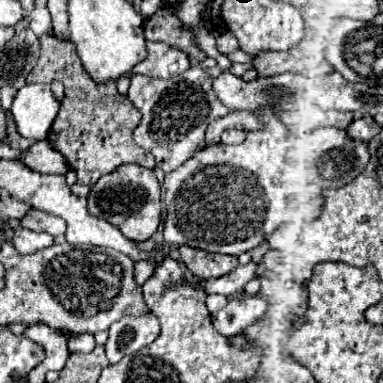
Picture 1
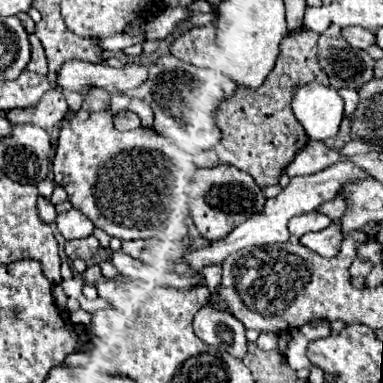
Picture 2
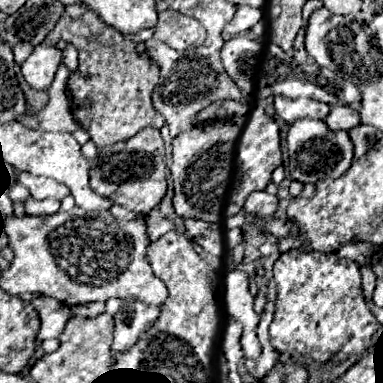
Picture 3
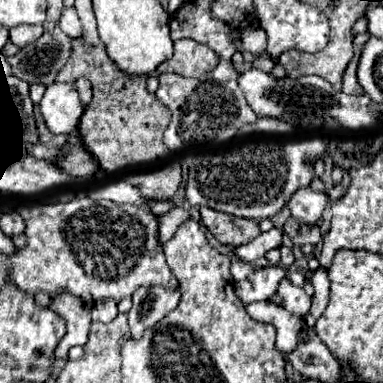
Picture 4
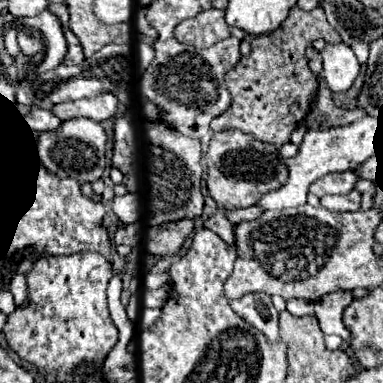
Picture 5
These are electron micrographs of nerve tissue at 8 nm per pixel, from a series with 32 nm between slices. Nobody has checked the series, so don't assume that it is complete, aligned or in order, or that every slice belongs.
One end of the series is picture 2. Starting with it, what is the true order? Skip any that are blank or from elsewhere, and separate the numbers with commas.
2, 1, 4, 5, 3

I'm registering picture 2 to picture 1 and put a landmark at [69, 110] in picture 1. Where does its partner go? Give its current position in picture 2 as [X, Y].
[284, 109]

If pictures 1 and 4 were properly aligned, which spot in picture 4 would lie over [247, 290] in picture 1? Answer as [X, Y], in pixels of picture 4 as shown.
[269, 258]

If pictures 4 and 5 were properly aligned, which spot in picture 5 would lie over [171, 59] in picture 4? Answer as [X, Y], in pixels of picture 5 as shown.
[227, 27]

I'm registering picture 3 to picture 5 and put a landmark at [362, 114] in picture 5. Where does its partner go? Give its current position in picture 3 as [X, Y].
[16, 118]

